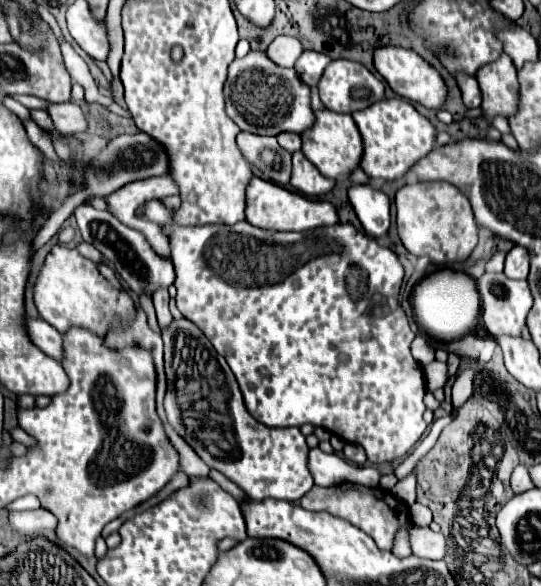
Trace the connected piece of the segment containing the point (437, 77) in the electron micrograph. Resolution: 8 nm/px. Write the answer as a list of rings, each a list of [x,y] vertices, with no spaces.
[[[381,46],[379,50],[375,50],[373,60],[375,60],[377,72],[389,82],[393,92],[399,94],[401,98],[419,102],[421,106],[435,108],[435,110],[439,110],[447,102],[447,84],[445,84],[443,76],[413,50],[397,48],[397,46]]]

